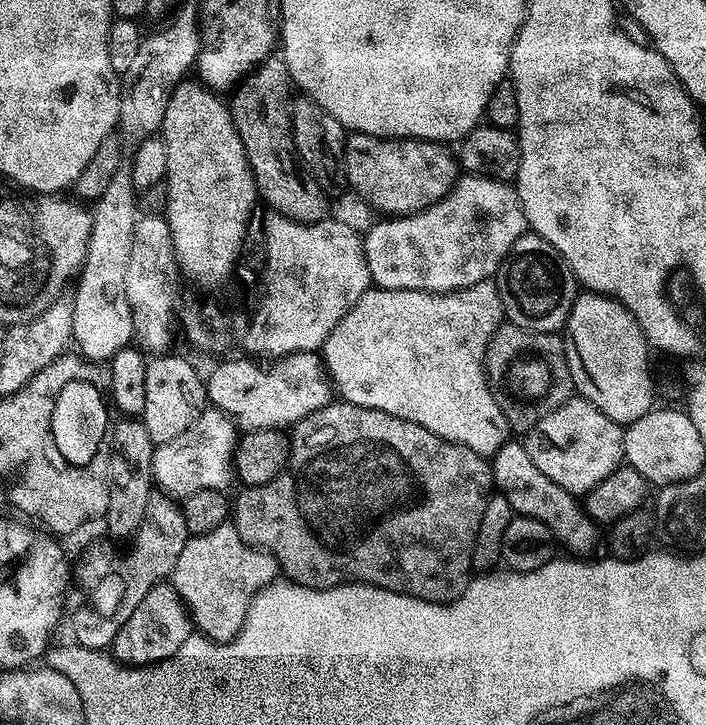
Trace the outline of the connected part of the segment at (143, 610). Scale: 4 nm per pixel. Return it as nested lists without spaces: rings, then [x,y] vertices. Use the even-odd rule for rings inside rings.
[[[161,582],[146,590],[134,614],[124,619],[123,626],[110,645],[110,652],[124,666],[157,664],[160,660],[170,658],[193,632],[194,625],[188,605],[184,603],[173,584]]]

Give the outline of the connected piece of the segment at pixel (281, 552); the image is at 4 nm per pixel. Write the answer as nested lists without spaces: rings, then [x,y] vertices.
[[[333,402],[331,404],[327,404],[326,406],[322,406],[322,410],[314,410],[314,414],[310,414],[306,418],[302,418],[297,422],[297,424],[295,424],[290,432],[290,451],[288,453],[288,464],[283,470],[280,471],[278,478],[274,478],[265,484],[251,485],[251,487],[249,487],[247,490],[244,490],[244,493],[242,493],[237,500],[234,500],[234,523],[240,537],[242,537],[246,543],[254,544],[256,547],[264,549],[265,552],[269,552],[270,555],[276,559],[279,571],[283,573],[287,579],[294,581],[295,584],[310,586],[311,588],[337,588],[339,584],[347,584],[349,582],[354,584],[373,584],[375,588],[390,590],[391,592],[397,592],[403,596],[413,596],[414,598],[425,600],[426,602],[434,602],[435,604],[451,604],[453,600],[456,600],[464,591],[468,589],[468,583],[470,583],[474,578],[474,569],[472,567],[472,547],[476,541],[478,526],[482,522],[482,514],[486,511],[486,502],[488,501],[488,497],[493,495],[493,492],[494,485],[492,483],[491,463],[489,463],[485,457],[477,454],[477,452],[474,450],[470,450],[461,444],[450,442],[446,438],[442,438],[438,434],[434,434],[430,430],[426,430],[421,424],[406,422],[402,418],[391,416],[382,410],[363,408],[357,404],[350,404],[347,402]]]

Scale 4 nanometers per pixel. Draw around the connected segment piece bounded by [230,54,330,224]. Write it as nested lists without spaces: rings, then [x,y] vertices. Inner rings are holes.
[[[276,54],[263,60],[254,72],[248,73],[242,83],[235,89],[236,97],[230,100],[232,121],[242,138],[244,153],[248,159],[248,165],[252,168],[252,177],[256,180],[255,191],[269,204],[271,211],[277,216],[285,216],[299,224],[316,224],[320,220],[329,219],[329,197],[318,186],[318,182],[312,177],[311,172],[304,166],[303,160],[294,142],[292,133],[292,104],[294,93],[293,82],[288,73],[286,62]]]

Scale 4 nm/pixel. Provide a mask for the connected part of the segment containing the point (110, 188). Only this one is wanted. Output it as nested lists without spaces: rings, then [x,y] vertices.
[[[182,8],[175,13],[176,21],[169,28],[153,36],[145,35],[142,46],[138,46],[137,56],[123,72],[120,81],[118,170],[114,178],[110,178],[104,193],[91,205],[92,229],[88,253],[75,281],[76,297],[72,296],[70,300],[74,316],[73,341],[76,346],[78,344],[77,349],[94,362],[111,359],[134,338],[130,302],[126,302],[126,270],[130,267],[130,249],[134,247],[134,226],[138,219],[138,190],[134,186],[132,159],[142,142],[160,132],[168,95],[185,79],[187,72],[184,71],[193,67],[200,50],[197,13],[193,9],[191,12]]]

